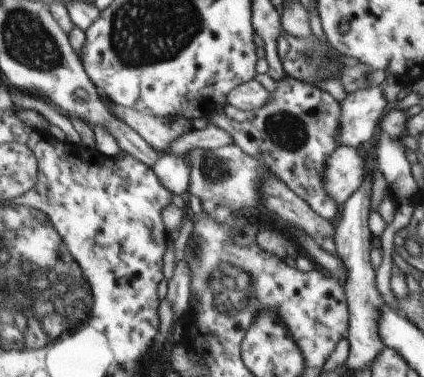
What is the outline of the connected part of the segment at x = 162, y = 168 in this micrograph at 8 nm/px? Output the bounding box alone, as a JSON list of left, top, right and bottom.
[154,155,195,198]

